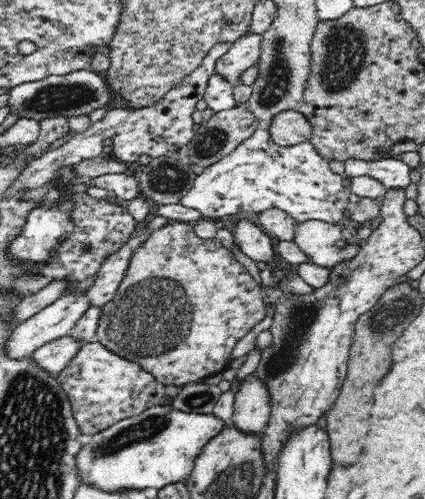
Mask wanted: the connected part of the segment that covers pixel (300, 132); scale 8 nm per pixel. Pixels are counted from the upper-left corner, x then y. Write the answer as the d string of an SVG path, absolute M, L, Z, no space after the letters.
M297 110L279 113L271 119L270 137L282 147L291 147L303 142L310 142L312 125Z

